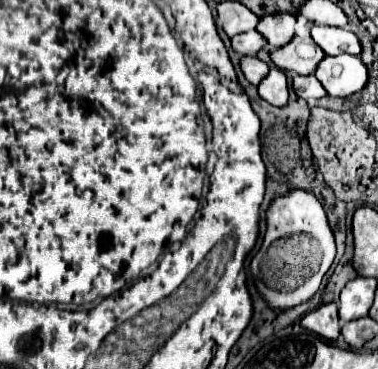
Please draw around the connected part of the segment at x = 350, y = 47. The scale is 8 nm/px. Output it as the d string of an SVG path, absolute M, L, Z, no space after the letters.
M312 26L312 38L314 42L324 50L328 56L338 54L358 54L362 50L360 40L354 32L348 28L336 28L336 26Z

